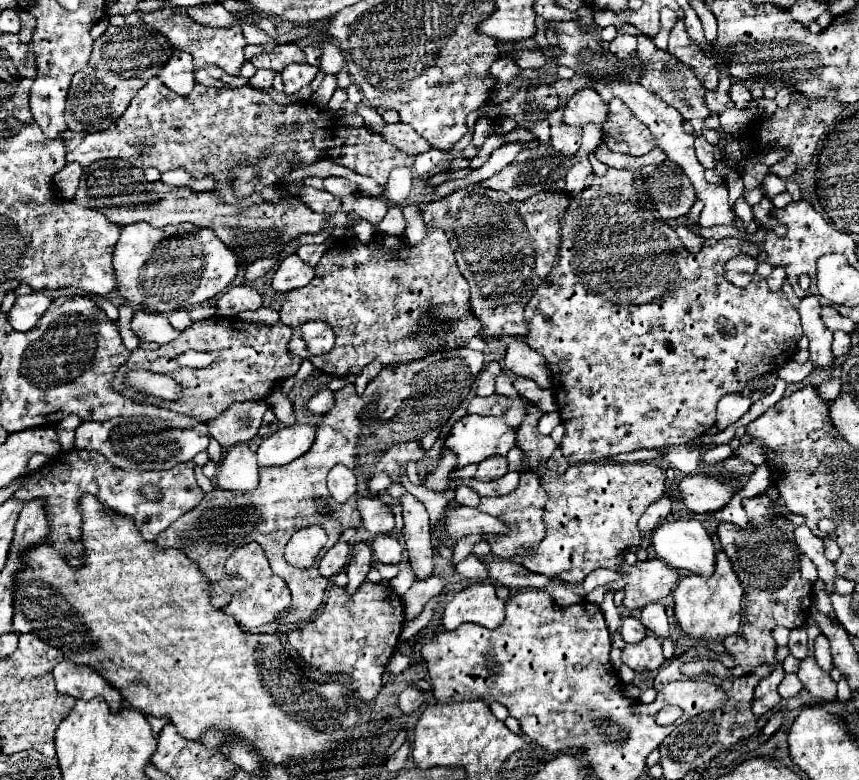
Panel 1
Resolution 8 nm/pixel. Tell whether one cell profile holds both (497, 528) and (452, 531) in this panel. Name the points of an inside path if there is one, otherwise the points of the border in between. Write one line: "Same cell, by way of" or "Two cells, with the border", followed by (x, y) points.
Same cell, by way of (460, 523)

